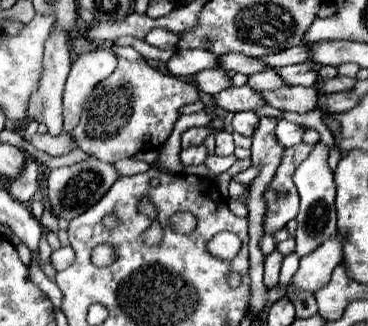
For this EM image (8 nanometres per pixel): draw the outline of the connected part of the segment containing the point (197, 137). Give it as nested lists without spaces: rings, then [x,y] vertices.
[[[210,126],[188,128],[188,130],[182,134],[182,148],[188,148],[188,146],[200,146],[210,134],[212,134],[212,128],[210,128]]]

